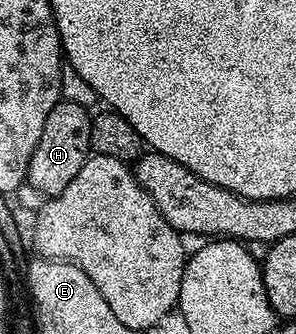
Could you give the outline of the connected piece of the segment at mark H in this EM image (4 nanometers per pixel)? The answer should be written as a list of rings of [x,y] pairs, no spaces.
[[[60,100],[52,112],[48,112],[48,120],[44,120],[44,132],[40,132],[40,141],[36,143],[36,152],[32,152],[32,160],[28,164],[26,182],[44,196],[53,196],[64,192],[68,184],[72,184],[72,176],[84,168],[86,159],[90,157],[90,120],[92,114],[87,107],[77,102]]]

